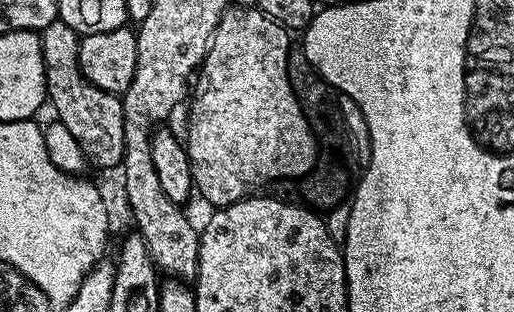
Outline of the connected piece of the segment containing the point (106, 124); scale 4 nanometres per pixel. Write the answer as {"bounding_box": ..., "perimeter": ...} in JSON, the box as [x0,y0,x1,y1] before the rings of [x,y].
{"bounding_box":[40,18,124,168],"perimeter":[[[60,18],[40,32],[46,74],[46,98],[54,106],[57,122],[68,125],[68,133],[80,141],[80,149],[91,164],[117,168],[124,153],[124,113],[121,98],[92,85],[78,68],[78,32]]]}

